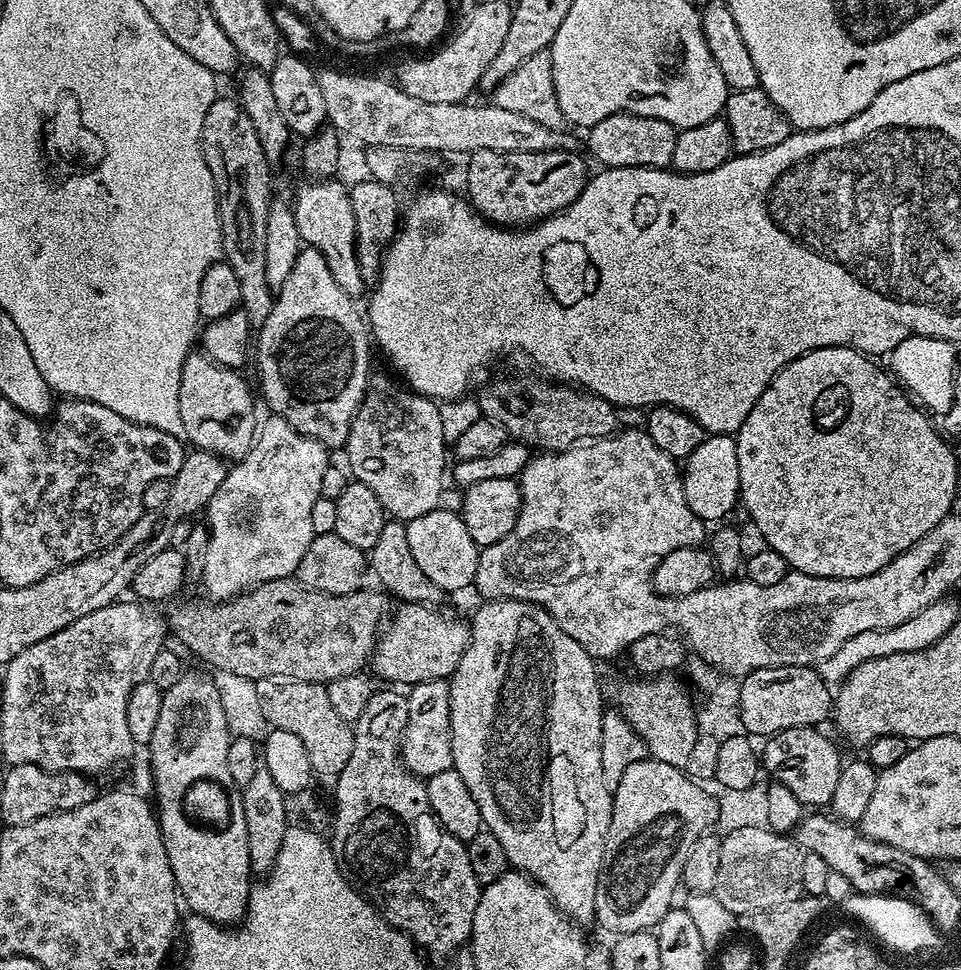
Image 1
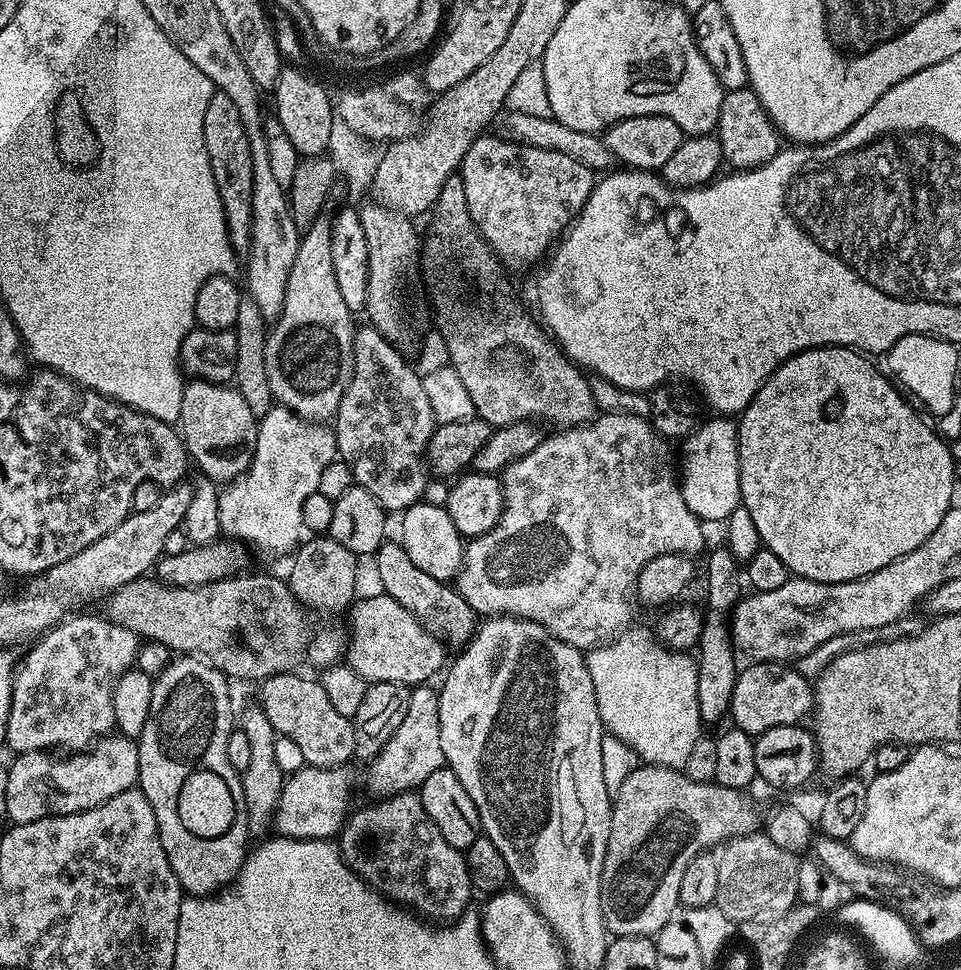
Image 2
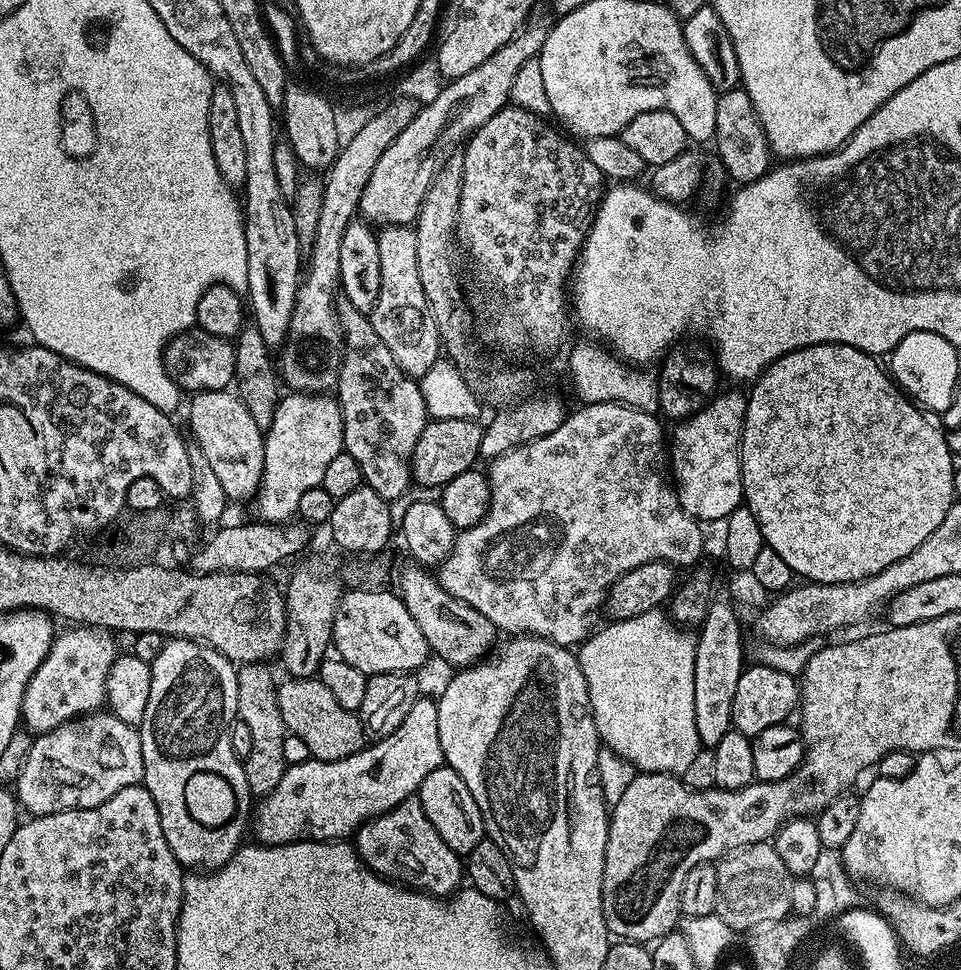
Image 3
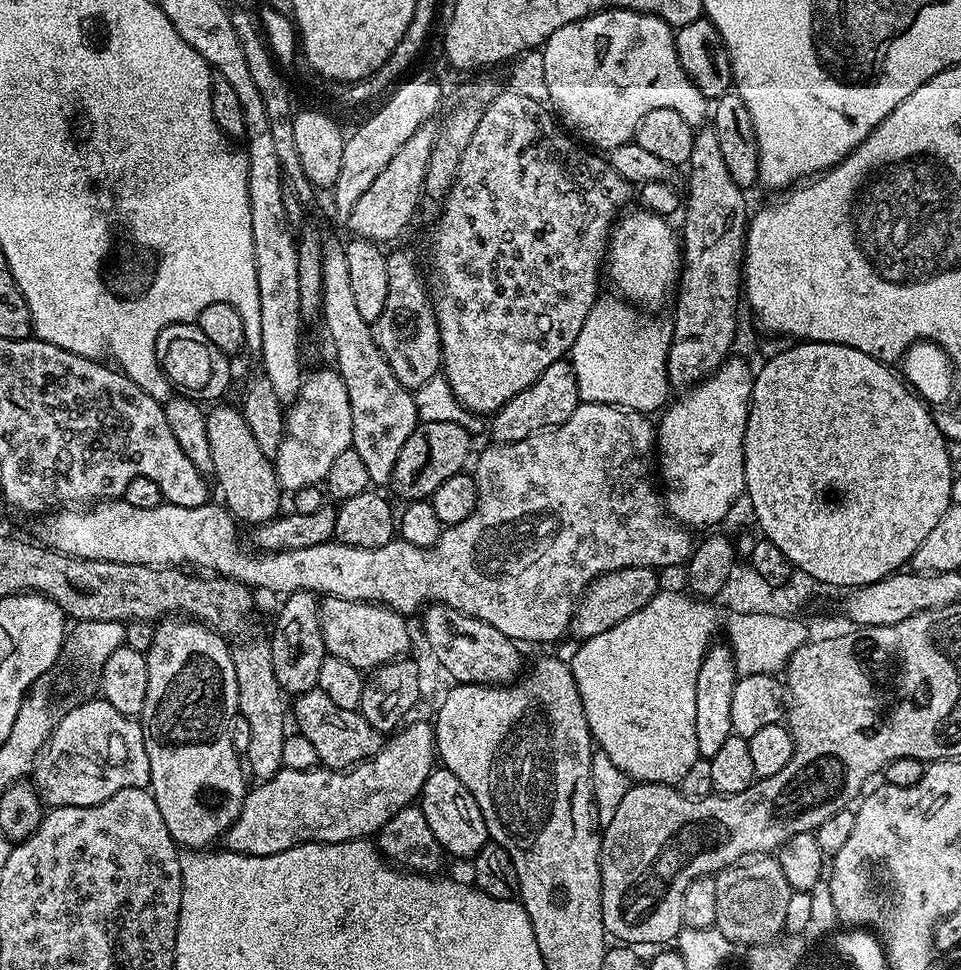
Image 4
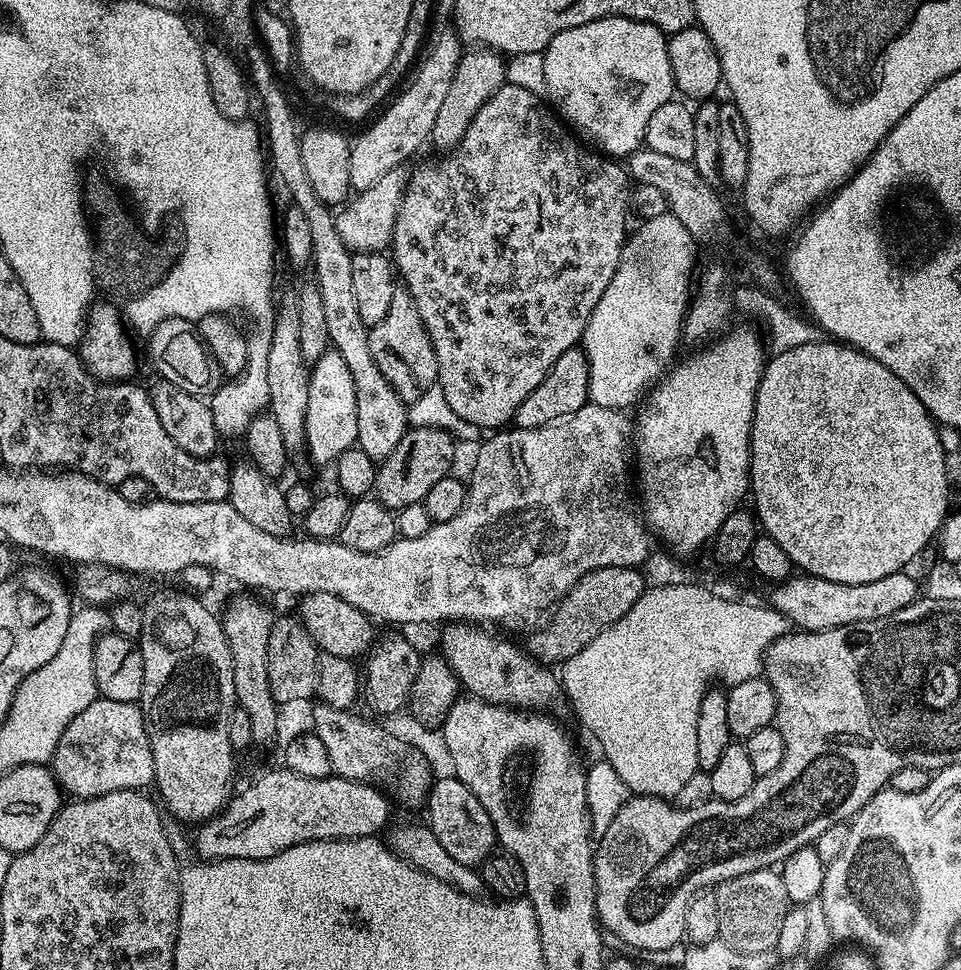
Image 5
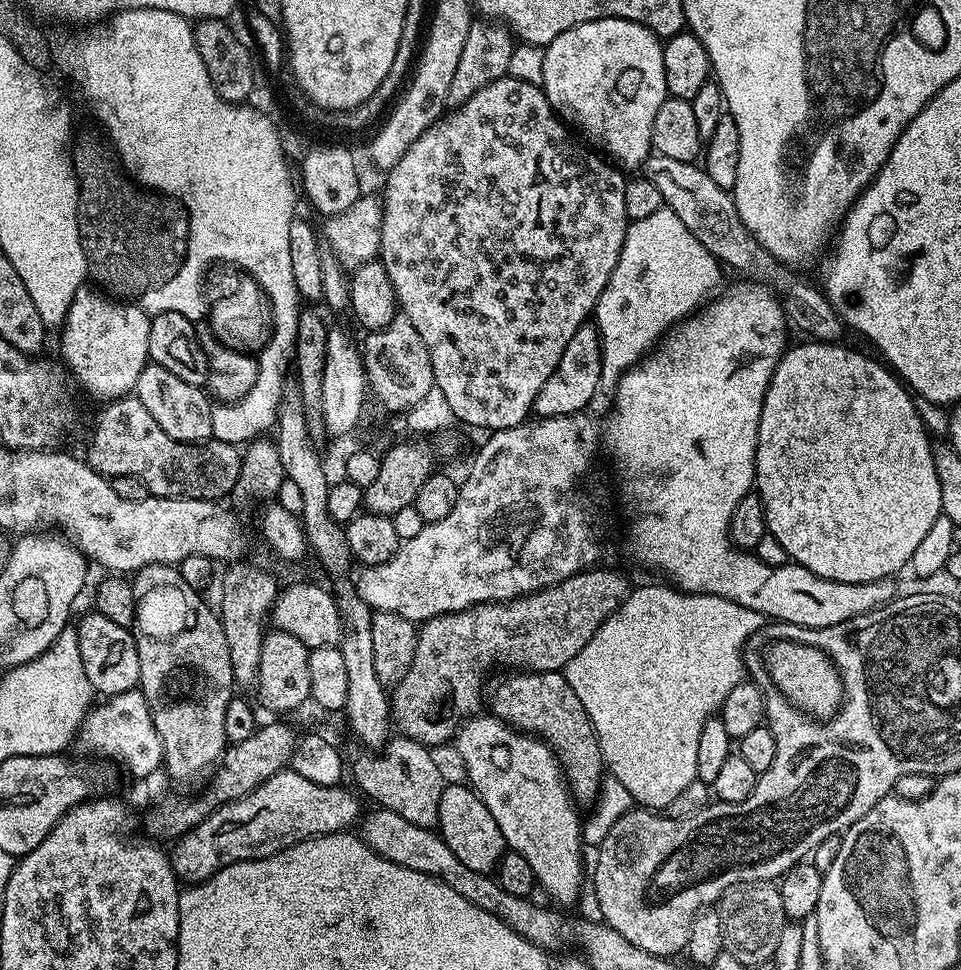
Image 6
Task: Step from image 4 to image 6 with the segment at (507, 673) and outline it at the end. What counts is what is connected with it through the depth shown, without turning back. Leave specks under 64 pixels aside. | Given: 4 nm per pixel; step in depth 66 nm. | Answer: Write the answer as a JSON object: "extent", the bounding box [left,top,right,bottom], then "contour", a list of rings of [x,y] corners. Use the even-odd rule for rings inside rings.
{"extent":[486,670,606,805],"contour":[[[516,670],[512,676],[504,676],[492,688],[492,693],[487,693],[486,704],[490,707],[491,715],[503,720],[511,728],[529,734],[535,734],[552,747],[556,759],[560,761],[560,771],[564,774],[564,780],[568,784],[568,791],[577,805],[591,805],[600,792],[600,783],[604,781],[606,769],[604,759],[600,753],[600,743],[596,737],[594,726],[582,706],[578,702],[578,694],[570,690],[570,682],[566,682],[563,671],[558,672],[529,672],[527,670]]]}

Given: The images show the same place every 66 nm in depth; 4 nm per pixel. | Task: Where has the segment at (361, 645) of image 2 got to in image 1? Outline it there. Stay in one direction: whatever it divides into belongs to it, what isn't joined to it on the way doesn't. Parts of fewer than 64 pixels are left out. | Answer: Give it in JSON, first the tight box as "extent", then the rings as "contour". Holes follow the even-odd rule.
{"extent":[371,602,469,686],"contour":[[[404,602],[399,607],[396,617],[392,621],[389,619],[379,633],[376,647],[372,650],[371,671],[392,686],[411,686],[427,680],[448,680],[468,645],[469,625],[452,616],[443,616],[436,612],[440,610],[422,604]]]}

